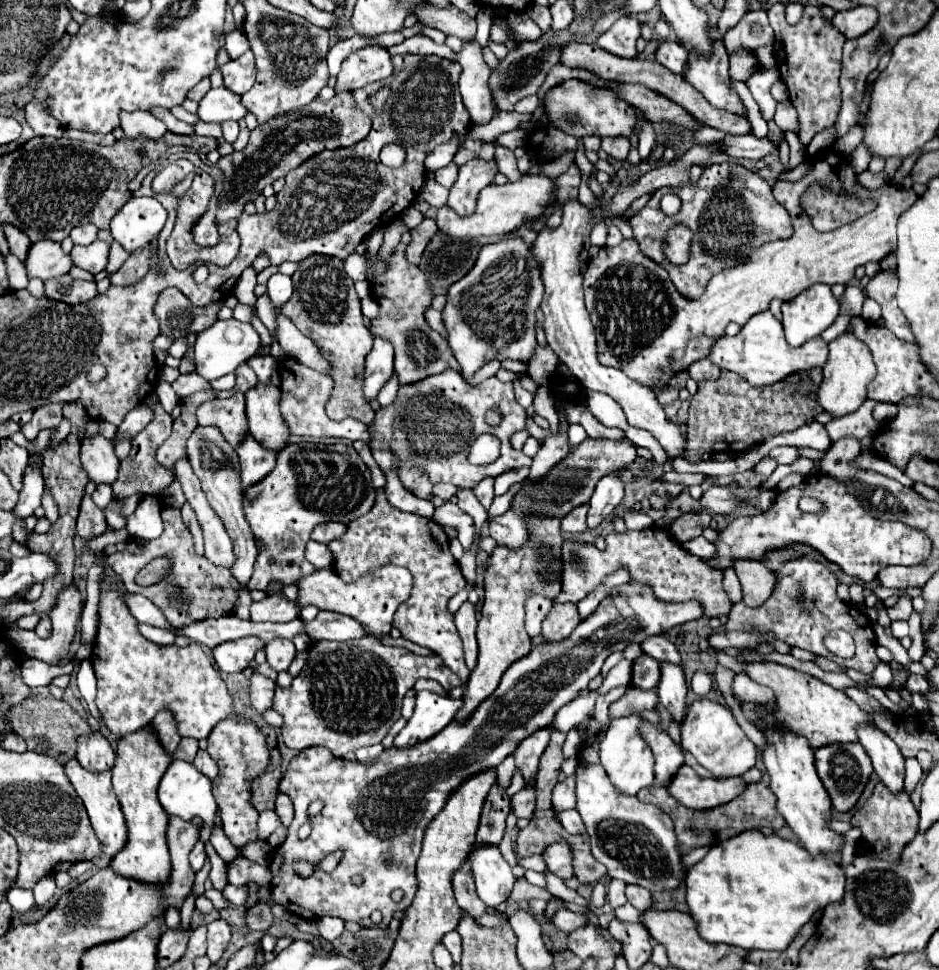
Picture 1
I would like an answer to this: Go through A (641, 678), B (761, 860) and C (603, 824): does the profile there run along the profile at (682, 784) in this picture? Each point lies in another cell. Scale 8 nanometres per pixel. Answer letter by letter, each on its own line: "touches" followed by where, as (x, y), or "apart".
A: apart
B: apart
C: apart

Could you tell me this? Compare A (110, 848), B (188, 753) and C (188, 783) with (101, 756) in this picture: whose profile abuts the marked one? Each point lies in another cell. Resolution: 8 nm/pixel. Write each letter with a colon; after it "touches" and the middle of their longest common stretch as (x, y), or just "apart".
A: touches (90, 769)
B: apart
C: apart

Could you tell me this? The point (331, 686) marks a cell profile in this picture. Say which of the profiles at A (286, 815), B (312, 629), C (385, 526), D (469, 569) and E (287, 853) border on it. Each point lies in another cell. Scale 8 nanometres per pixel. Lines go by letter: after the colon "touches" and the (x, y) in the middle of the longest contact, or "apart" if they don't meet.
A: apart
B: touches (339, 640)
C: touches (450, 669)
D: apart
E: touches (327, 749)

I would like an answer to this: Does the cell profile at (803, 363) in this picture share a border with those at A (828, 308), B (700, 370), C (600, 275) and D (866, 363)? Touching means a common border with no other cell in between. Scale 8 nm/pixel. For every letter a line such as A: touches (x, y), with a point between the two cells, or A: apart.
A: touches (789, 343)
B: touches (714, 363)
C: touches (754, 315)
D: touches (828, 356)

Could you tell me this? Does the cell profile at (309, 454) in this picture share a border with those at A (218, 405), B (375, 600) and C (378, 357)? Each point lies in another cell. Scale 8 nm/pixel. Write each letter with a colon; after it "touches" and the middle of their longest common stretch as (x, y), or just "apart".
A: apart
B: touches (305, 576)
C: apart

